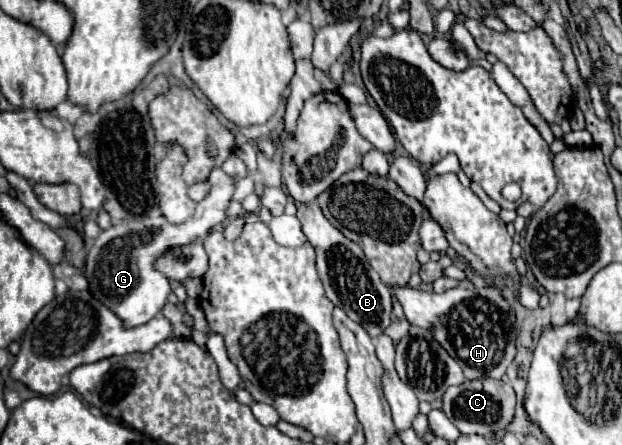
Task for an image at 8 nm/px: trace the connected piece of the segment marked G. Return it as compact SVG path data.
M215 168L209 176L213 180L211 192L197 204L195 214L191 220L183 224L171 224L169 220L163 220L163 216L151 216L151 220L141 222L129 222L129 224L113 224L95 238L95 244L91 246L87 254L87 266L85 276L89 280L91 294L105 306L109 306L125 326L139 326L149 322L153 316L157 316L167 302L167 296L171 294L171 284L163 272L155 270L155 260L163 256L163 252L191 244L197 238L205 238L213 226L223 224L227 218L225 210L233 196L233 180L219 168Z

